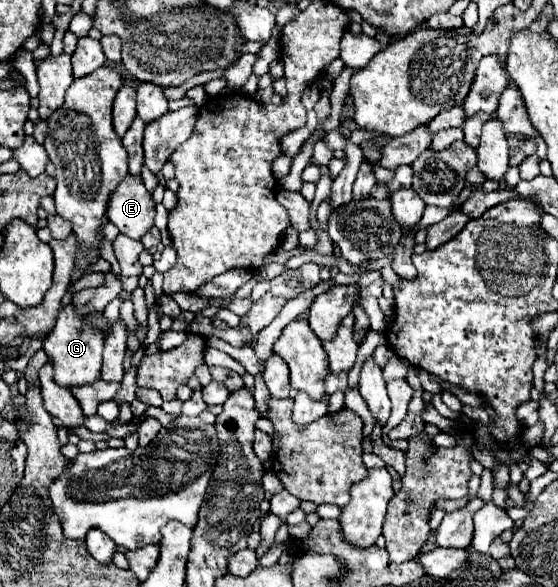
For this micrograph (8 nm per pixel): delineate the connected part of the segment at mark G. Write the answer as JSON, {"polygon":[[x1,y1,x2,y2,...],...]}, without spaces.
{"polygon":[[64,306,60,310,58,322,54,330,48,334,44,342,44,352,54,364,54,380,60,386,82,386,90,384,100,378,100,366,102,366,102,346,104,346,104,334,98,334,98,330,90,330,86,322,82,322,84,316,76,314,74,306]]}

